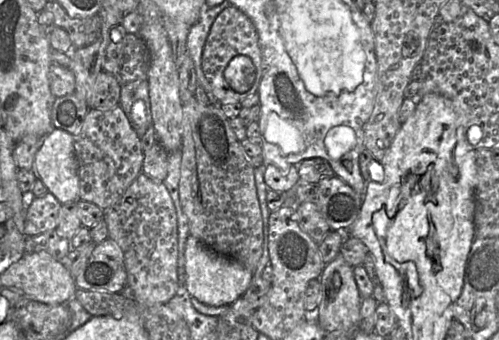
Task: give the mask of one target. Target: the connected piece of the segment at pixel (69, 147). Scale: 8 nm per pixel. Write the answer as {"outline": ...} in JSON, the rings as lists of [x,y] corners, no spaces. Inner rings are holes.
{"outline":[[[53,128],[45,136],[35,155],[34,172],[62,205],[80,201],[74,136],[69,132]]]}

